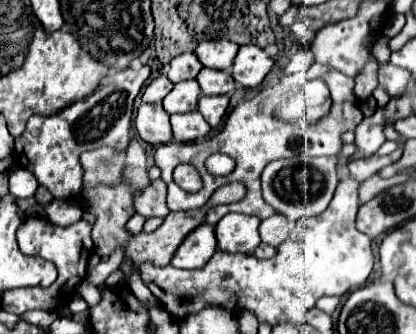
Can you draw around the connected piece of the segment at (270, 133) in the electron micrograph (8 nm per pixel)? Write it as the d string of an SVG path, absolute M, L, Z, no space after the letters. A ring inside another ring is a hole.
M312 65L304 73L284 77L280 85L270 87L270 89L262 89L256 97L246 99L240 105L236 105L234 111L224 121L224 127L220 129L220 133L212 135L210 139L204 139L200 143L178 143L178 141L172 141L172 143L160 145L156 149L156 165L162 171L162 181L166 181L166 185L168 185L168 209L170 211L192 211L192 209L204 207L208 203L210 195L214 193L214 189L218 189L220 185L228 183L228 175L226 177L220 177L220 179L216 179L216 175L208 175L208 169L204 167L204 163L206 163L208 155L224 153L224 155L228 155L228 157L232 157L236 161L236 171L232 171L232 175L230 175L232 181L242 181L248 187L248 195L242 201L238 201L238 203L210 207L206 211L206 223L216 225L220 221L220 217L224 217L230 211L244 213L244 215L256 215L260 219L268 219L268 217L276 215L276 211L272 211L272 207L268 207L268 203L264 203L264 197L262 197L262 191L260 191L260 173L262 173L262 169L270 161L294 157L298 153L308 153L310 157L330 157L330 155L338 155L342 151L342 145L344 145L342 133L354 131L360 125L362 119L364 119L364 115L362 115L362 111L358 107L358 99L354 95L354 79L348 77L348 75L344 75L342 71L328 71L328 67ZM316 77L324 79L330 85L332 99L334 99L334 105L332 105L330 115L324 117L316 125L306 125L306 123L286 125L286 123L280 123L278 119L274 119L272 111L274 111L276 103L280 103L288 93L294 93L302 85L302 81L316 79ZM170 161L188 161L188 163L192 163L200 171L200 175L204 179L204 187L198 193L186 193L186 191L182 191L172 181Z

